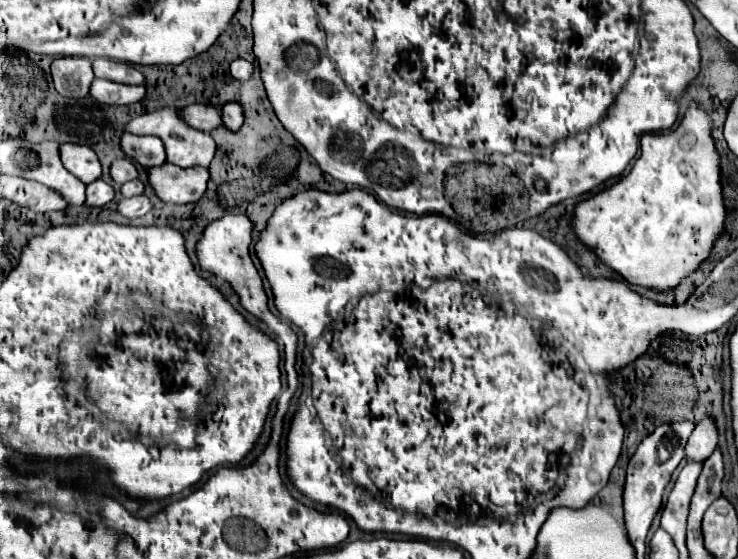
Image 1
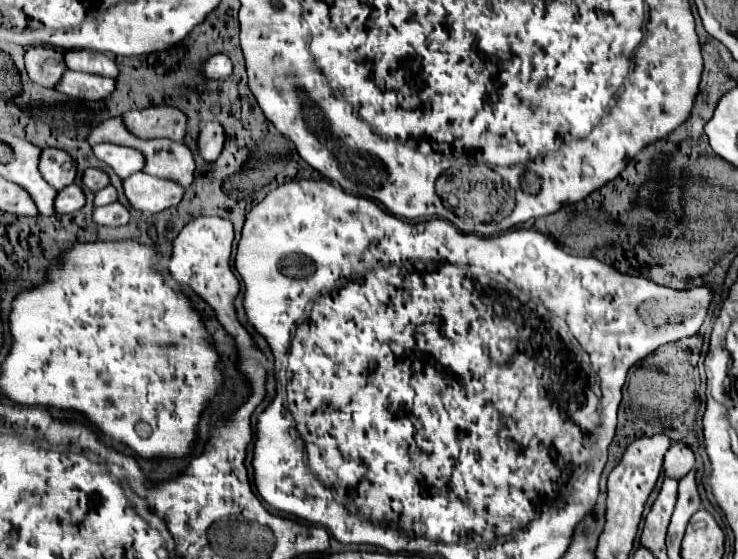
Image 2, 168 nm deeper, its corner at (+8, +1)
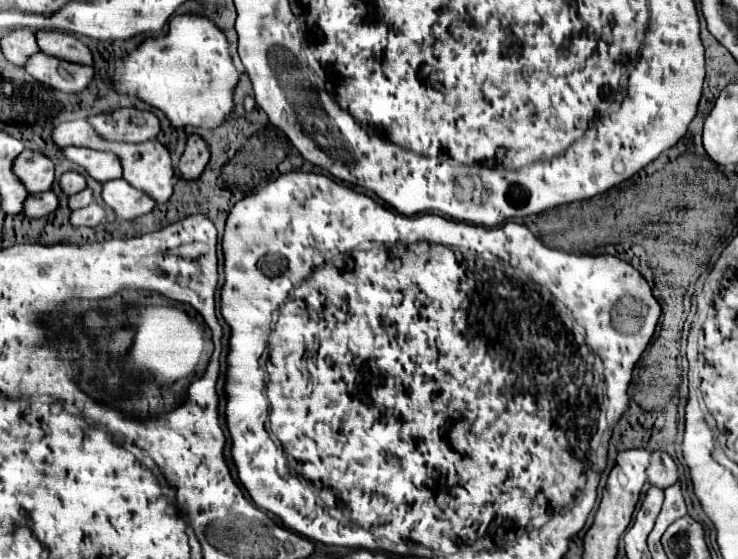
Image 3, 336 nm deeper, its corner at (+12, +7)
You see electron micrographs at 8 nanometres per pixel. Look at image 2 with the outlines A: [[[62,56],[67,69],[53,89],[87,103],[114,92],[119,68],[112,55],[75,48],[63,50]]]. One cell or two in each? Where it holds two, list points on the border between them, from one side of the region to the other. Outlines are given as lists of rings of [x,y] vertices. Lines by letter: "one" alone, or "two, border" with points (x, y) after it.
A: two, border (67, 69), (100, 74), (114, 79)

